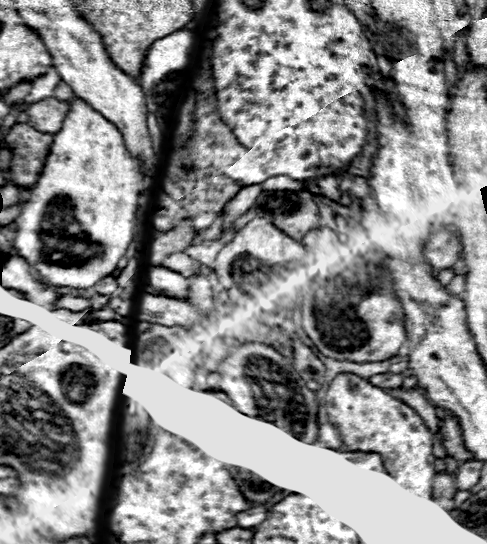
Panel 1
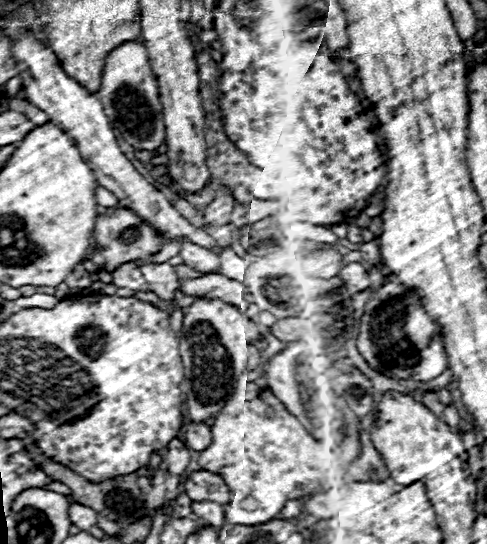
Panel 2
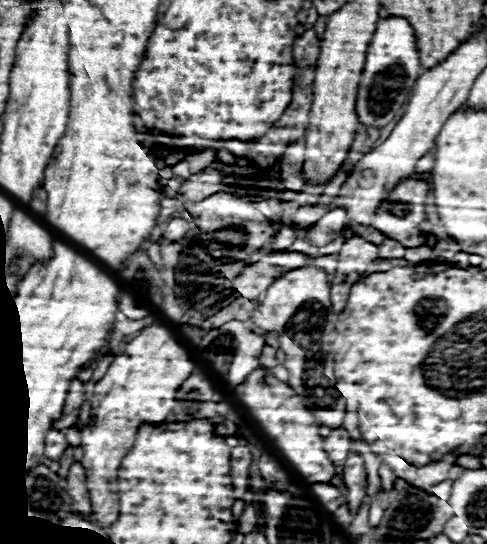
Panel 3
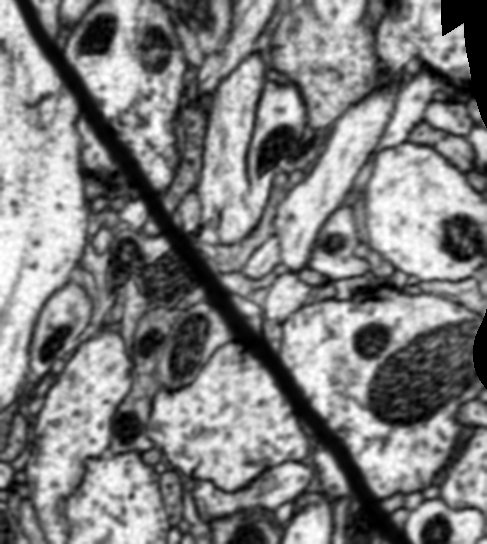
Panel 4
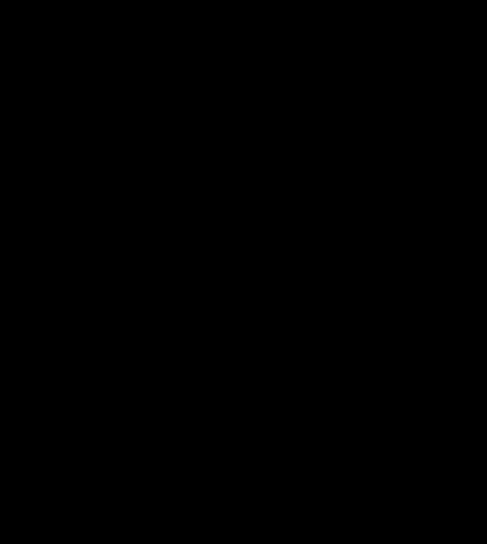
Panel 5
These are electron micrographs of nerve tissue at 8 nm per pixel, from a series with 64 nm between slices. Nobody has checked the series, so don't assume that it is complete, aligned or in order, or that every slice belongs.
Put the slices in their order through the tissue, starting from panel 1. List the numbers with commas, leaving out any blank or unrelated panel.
1, 2, 3, 4

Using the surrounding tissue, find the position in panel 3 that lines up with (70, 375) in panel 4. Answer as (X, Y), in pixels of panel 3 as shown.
(131, 348)

